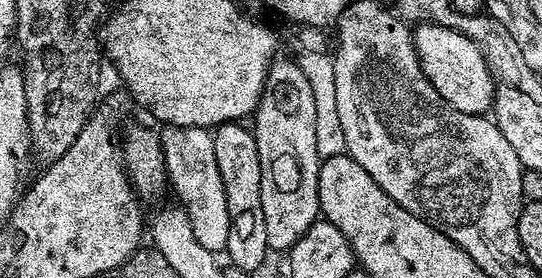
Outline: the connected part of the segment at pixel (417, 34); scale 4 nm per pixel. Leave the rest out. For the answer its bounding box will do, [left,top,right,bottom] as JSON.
[412,23,493,115]

